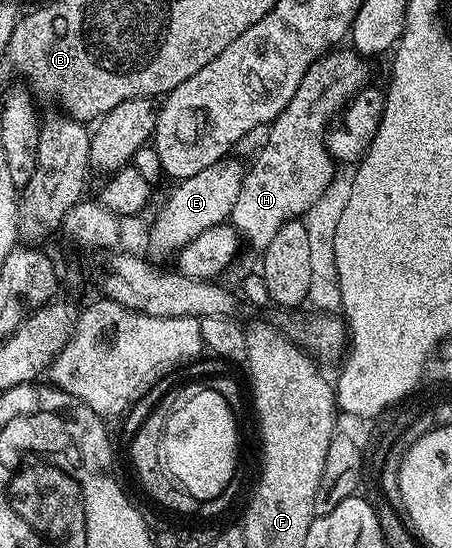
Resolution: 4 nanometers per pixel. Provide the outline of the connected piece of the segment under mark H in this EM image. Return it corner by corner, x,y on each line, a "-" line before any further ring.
331,50
321,56
304,74
304,82
292,94
292,102
284,106
265,133
266,145
245,169
236,206
232,206
229,223
254,254
262,253
276,238
276,230
287,220
302,218
320,194
328,187
336,162
326,149
326,129
345,109
351,98
367,87
370,68
353,50

